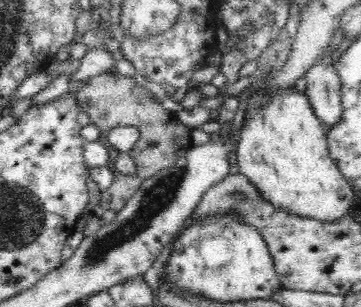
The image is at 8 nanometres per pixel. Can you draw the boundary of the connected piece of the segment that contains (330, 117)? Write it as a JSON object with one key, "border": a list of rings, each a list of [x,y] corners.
{"border":[[[328,50],[307,72],[307,89],[304,94],[317,120],[327,128],[335,128],[343,120],[344,108],[341,103],[341,86]]]}

